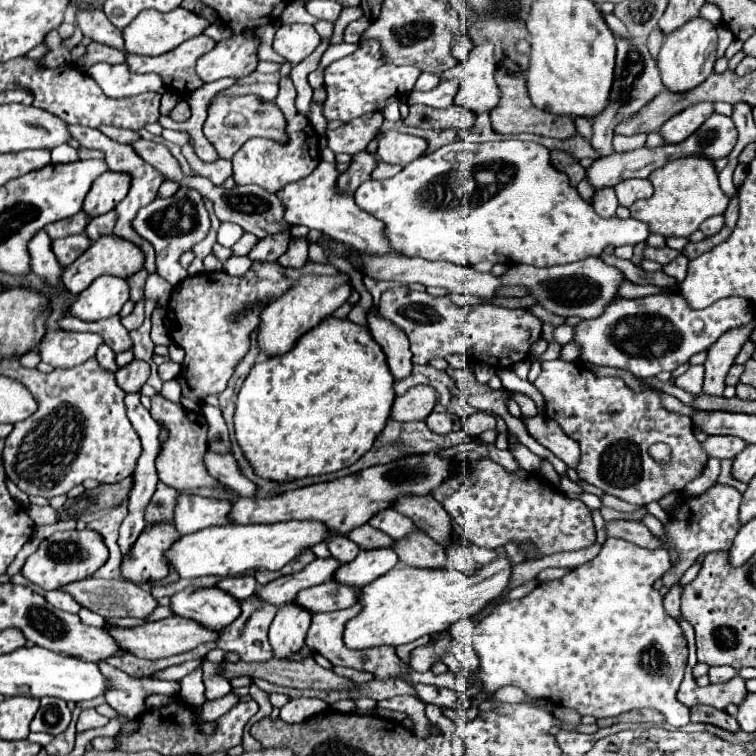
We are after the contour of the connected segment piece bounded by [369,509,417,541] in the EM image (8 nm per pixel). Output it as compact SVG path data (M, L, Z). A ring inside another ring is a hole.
M387 509L387 511L381 511L379 515L375 515L371 521L369 521L369 525L371 527L375 527L375 529L381 529L383 533L387 533L391 539L405 539L405 537L409 537L417 527L415 527L415 523L409 519L409 517L405 517L405 515L401 515L399 511L395 511L395 509Z

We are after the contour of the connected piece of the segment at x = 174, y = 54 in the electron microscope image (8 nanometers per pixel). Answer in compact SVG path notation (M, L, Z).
M197 35L193 39L187 39L187 43L181 43L173 51L167 51L157 57L143 57L127 53L127 65L133 73L157 73L163 77L163 83L167 89L175 89L181 95L187 95L201 87L201 79L195 75L195 61L211 51L215 41L205 35Z

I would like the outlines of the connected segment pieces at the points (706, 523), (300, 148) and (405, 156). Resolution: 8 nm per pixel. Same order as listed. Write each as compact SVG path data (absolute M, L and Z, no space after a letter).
M713 485L711 489L707 489L703 495L699 497L691 497L685 499L675 513L671 515L669 525L665 527L667 535L669 535L669 543L677 549L679 553L679 563L675 567L671 567L665 575L663 575L663 585L671 587L675 581L679 581L683 577L683 573L695 563L697 557L705 555L705 553L713 553L713 551L727 551L733 545L733 539L739 531L739 505L741 505L741 493L735 491L733 487L723 487L723 485Z
M281 79L279 83L279 95L275 99L277 107L283 111L285 121L287 121L287 143L279 143L273 139L249 139L233 157L233 179L237 185L259 185L269 193L277 193L281 191L287 183L305 179L307 175L311 175L311 171L315 169L315 165L319 163L319 139L317 133L313 131L311 123L307 117L299 115L295 109L295 87L291 83L291 79Z
M395 129L379 131L377 139L377 157L385 163L395 163L395 165L407 165L413 159L421 157L427 149L427 141L421 137L405 135Z

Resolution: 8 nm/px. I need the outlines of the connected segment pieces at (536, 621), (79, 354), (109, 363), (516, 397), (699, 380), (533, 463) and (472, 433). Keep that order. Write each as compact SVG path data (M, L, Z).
M609 537L607 543L601 547L599 555L589 561L589 563L583 563L579 567L575 567L571 573L567 573L565 577L561 579L555 579L555 581L547 581L547 583L539 583L529 595L521 597L521 599L515 599L515 601L503 601L499 603L485 619L479 621L479 625L475 627L475 633L473 633L473 647L479 655L479 667L475 671L475 677L485 685L485 689L489 693L497 691L499 687L503 685L515 685L519 689L523 689L527 695L531 697L537 697L537 699L547 699L547 701L553 701L553 703L559 703L561 701L561 707L571 707L571 709L577 709L579 715L591 715L595 719L601 719L601 717L617 717L619 713L625 713L625 711L631 711L631 709L643 709L643 707L651 707L651 709L657 709L665 715L665 721L673 727L683 727L689 723L689 707L681 705L677 701L677 689L683 681L683 673L685 673L685 663L687 663L687 639L679 627L679 623L669 617L663 609L663 595L653 589L653 583L671 567L669 563L669 553L667 549L659 549L659 551L647 551L643 547L637 547L629 541L623 541L623 539L615 539L615 537Z
M49 329L41 341L41 361L69 369L95 357L97 347L103 343L99 333L71 333L61 329Z
M107 345L99 347L99 351L97 351L97 359L99 359L99 367L101 367L101 369L105 369L105 371L115 373L115 371L119 369L119 367L117 367L117 363L115 363L115 353L113 353Z
M512 392L511 398L520 406L523 416L533 417L538 414L537 407L530 397L519 392Z
M691 365L683 375L675 379L675 385L693 395L699 395L703 387L703 365Z
M518 443L512 450L516 461L520 468L526 470L529 473L538 472L542 459L532 453L526 446Z
M475 413L475 415L467 417L467 421L463 423L463 431L469 437L477 437L487 429L495 429L495 417L489 413Z

